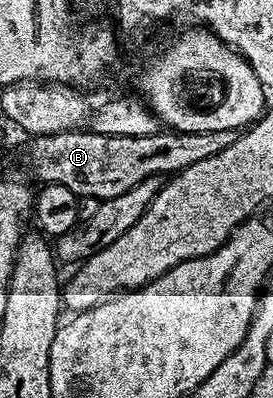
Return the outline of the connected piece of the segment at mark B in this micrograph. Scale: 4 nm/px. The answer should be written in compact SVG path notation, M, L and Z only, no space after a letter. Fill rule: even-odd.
M87 130L50 133L48 136L37 136L28 148L28 168L32 176L44 184L61 184L66 186L75 196L89 196L100 201L118 198L118 194L126 194L126 190L134 190L140 182L151 176L169 177L171 174L186 170L186 166L194 166L194 162L202 162L202 158L210 158L218 154L218 150L226 150L230 142L237 138L237 130L214 130L213 132L178 132L162 130L158 134L146 134L146 138L122 138L94 134Z

